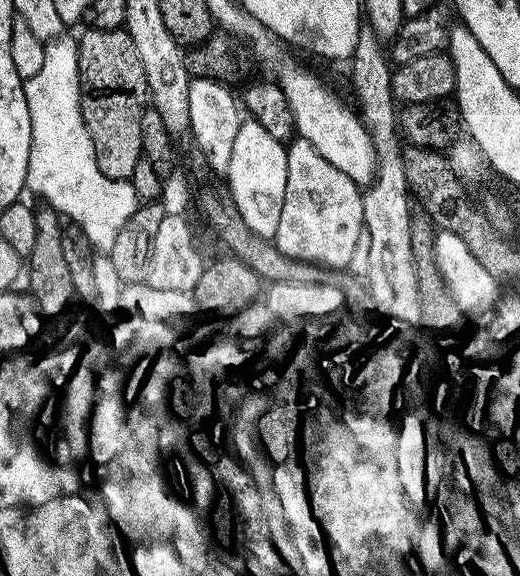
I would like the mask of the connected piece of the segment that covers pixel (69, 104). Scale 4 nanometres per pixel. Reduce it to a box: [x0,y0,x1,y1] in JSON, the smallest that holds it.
[22,35,140,255]

